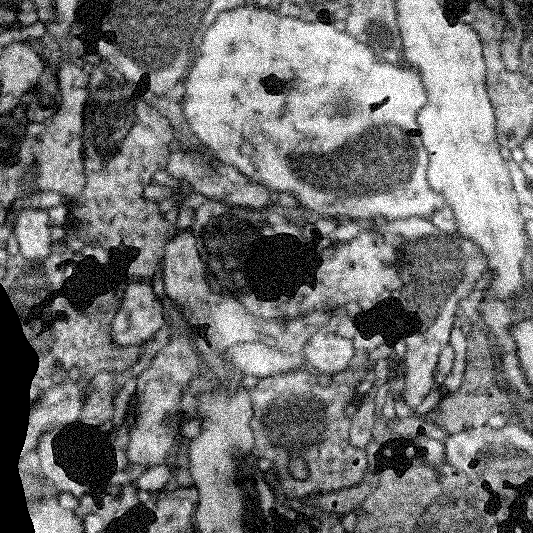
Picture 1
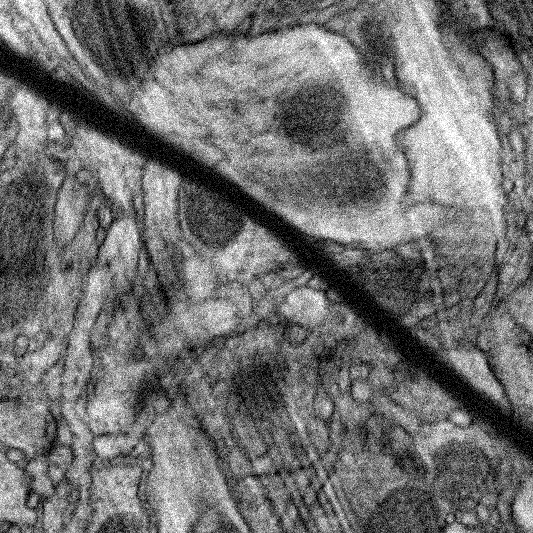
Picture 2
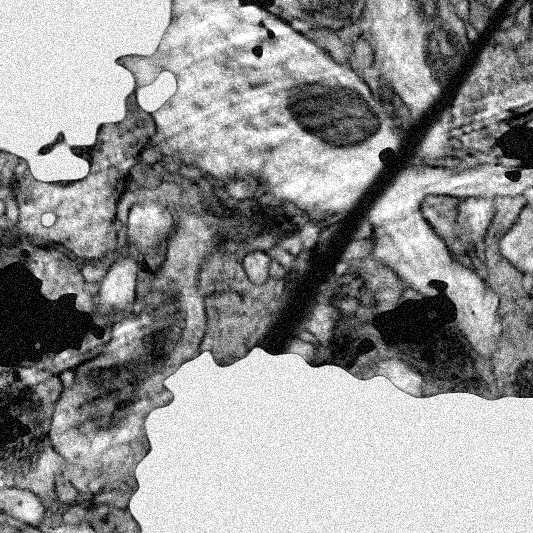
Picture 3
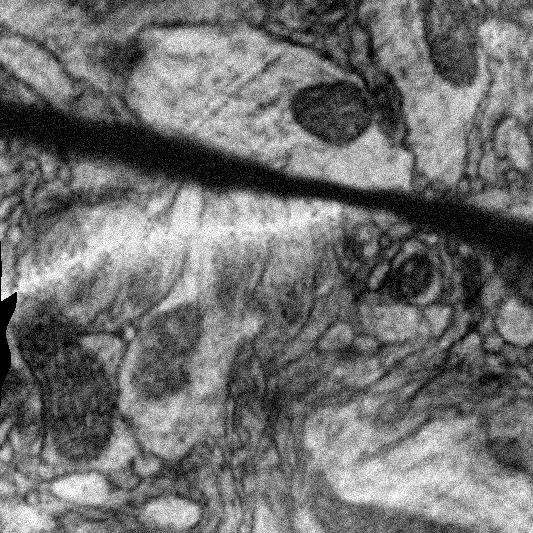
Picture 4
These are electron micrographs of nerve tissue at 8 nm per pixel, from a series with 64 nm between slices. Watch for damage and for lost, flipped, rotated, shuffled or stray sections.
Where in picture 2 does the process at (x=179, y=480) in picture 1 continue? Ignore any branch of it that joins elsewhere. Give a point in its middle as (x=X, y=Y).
(x=142, y=451)

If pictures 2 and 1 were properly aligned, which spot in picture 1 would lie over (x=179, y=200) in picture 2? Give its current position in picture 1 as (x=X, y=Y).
(x=200, y=257)

